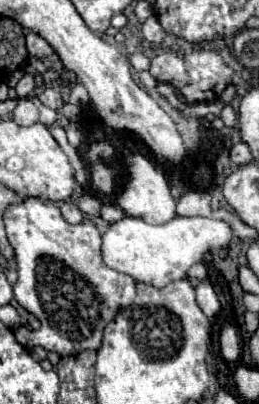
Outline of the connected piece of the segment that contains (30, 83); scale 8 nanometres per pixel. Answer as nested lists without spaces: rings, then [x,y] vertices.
[[[24,75],[20,81],[18,81],[18,85],[16,85],[16,93],[18,93],[18,97],[22,99],[22,97],[26,97],[26,95],[30,95],[32,91],[34,91],[34,77],[32,75]]]

